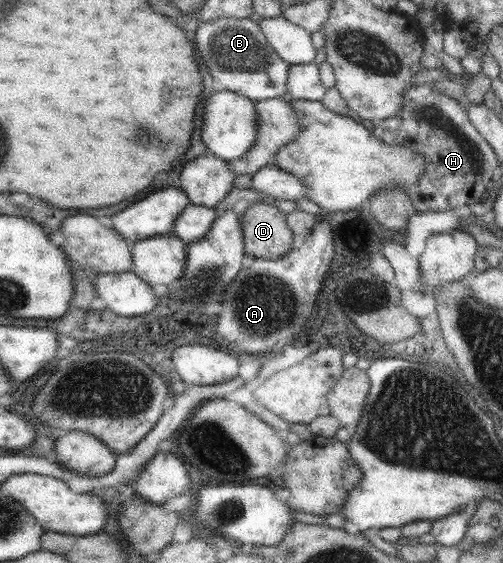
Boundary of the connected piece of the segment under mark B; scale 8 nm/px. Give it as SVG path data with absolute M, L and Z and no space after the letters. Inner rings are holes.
M220 17L198 24L194 32L194 44L200 52L202 64L207 66L208 74L213 78L216 87L228 90L239 96L244 96L250 101L266 100L268 98L279 98L286 91L287 70L290 64L284 62L274 49L268 44L256 22L246 18Z

